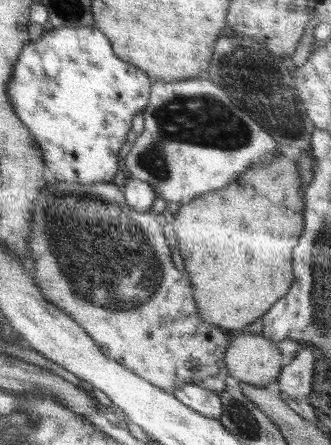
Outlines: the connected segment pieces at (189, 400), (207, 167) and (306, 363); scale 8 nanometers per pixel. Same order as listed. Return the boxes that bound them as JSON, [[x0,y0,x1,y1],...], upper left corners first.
[[171,383,222,420],[123,80,280,205],[278,346,314,399]]

